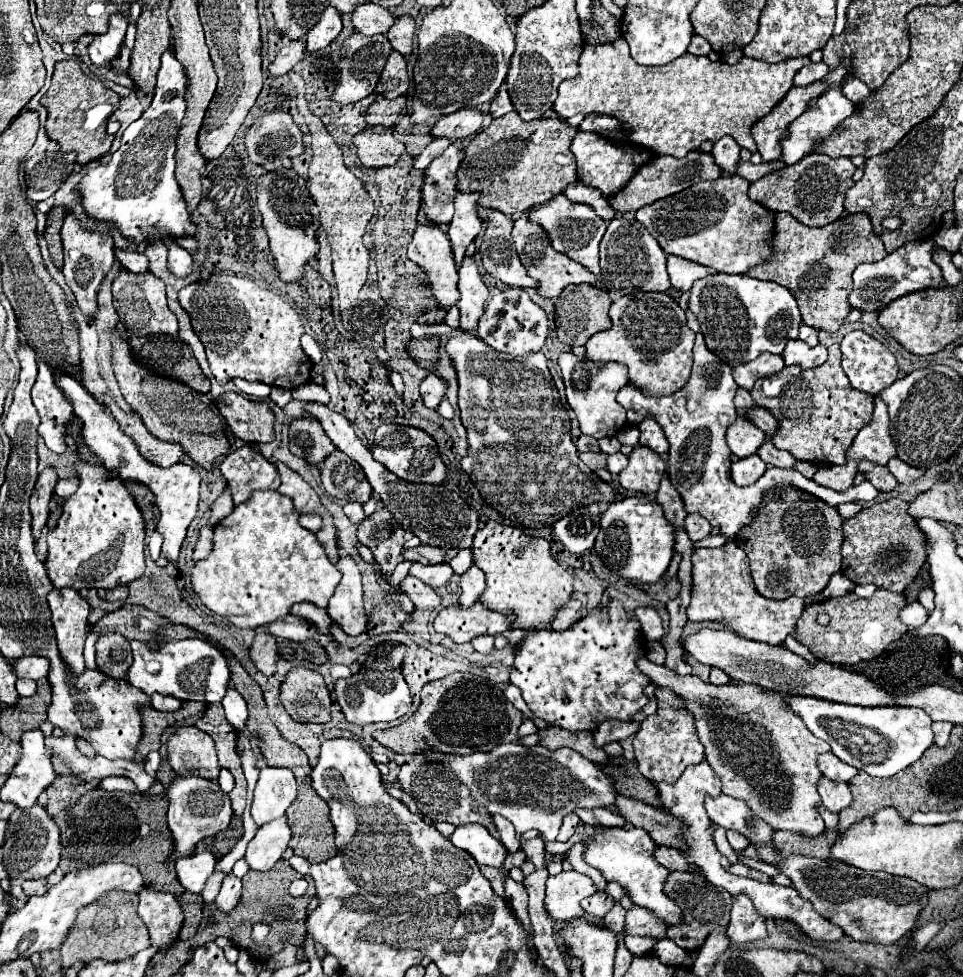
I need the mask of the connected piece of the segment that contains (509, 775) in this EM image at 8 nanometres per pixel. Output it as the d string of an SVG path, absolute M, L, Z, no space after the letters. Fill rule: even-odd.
M522 743L498 745L488 753L472 755L450 755L442 751L420 751L426 759L436 759L466 785L472 797L482 803L488 813L506 817L518 835L528 829L538 829L544 841L556 841L562 825L562 817L574 809L596 809L616 807L618 791L612 777L608 777L596 763L588 761L570 747L548 751L546 747L526 747Z

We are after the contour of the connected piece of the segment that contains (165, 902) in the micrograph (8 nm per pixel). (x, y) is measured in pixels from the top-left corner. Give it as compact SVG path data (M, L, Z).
M142 889L138 915L148 927L150 945L156 947L158 951L168 949L178 941L184 913L174 895Z

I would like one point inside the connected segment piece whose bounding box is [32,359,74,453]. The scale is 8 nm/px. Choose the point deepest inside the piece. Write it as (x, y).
(54, 410)

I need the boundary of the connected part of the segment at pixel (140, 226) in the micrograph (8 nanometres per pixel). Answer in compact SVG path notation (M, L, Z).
M174 47L162 55L154 99L144 115L134 121L122 135L122 145L108 161L100 161L74 187L84 213L96 223L116 227L132 243L168 243L178 237L192 237L196 223L190 219L180 185L174 177L176 135L186 113L186 91L190 87L188 71L178 61Z

